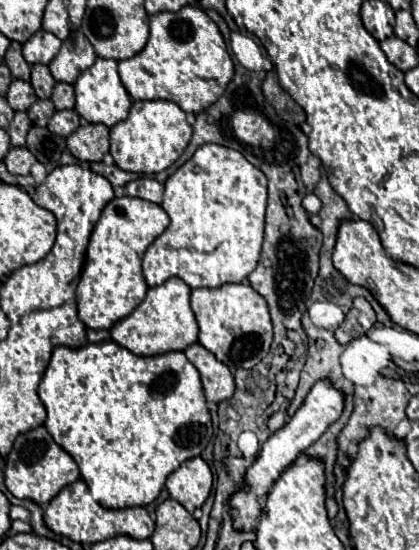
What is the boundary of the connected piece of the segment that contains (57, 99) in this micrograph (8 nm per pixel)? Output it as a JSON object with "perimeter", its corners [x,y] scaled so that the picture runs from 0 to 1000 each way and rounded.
{"perimeter":[[[134,151],[124,169],[124,187],[134,198],[177,198],[177,155],[167,151]]]}

